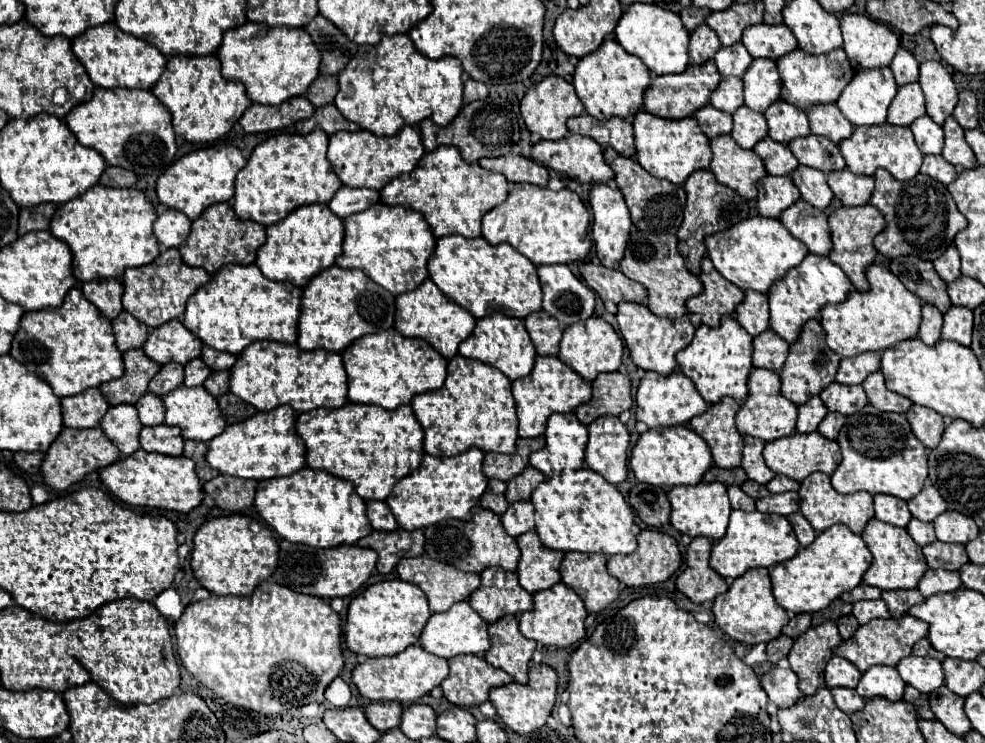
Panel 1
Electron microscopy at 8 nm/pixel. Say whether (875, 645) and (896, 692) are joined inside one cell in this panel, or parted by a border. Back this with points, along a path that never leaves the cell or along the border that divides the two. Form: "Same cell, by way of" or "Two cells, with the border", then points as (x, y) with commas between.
Two cells, with the border (862, 674), (865, 671), (868, 671), (869, 667), (872, 667), (873, 665), (886, 665), (896, 667)

